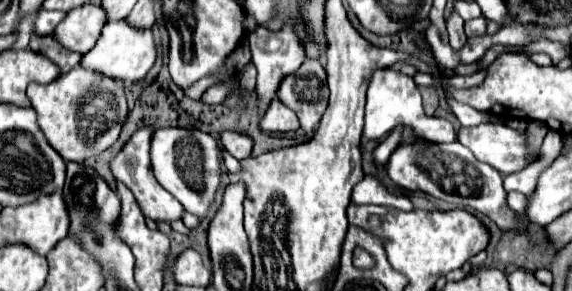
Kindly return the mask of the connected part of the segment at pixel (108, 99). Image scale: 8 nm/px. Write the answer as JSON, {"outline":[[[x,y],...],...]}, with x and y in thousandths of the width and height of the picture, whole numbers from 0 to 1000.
{"outline":[[[140,230],[105,258],[84,292],[52,292],[45,326],[66,395],[66,436],[80,485],[112,553],[150,553],[196,505],[224,395],[217,299],[206,278],[154,251]]]}

